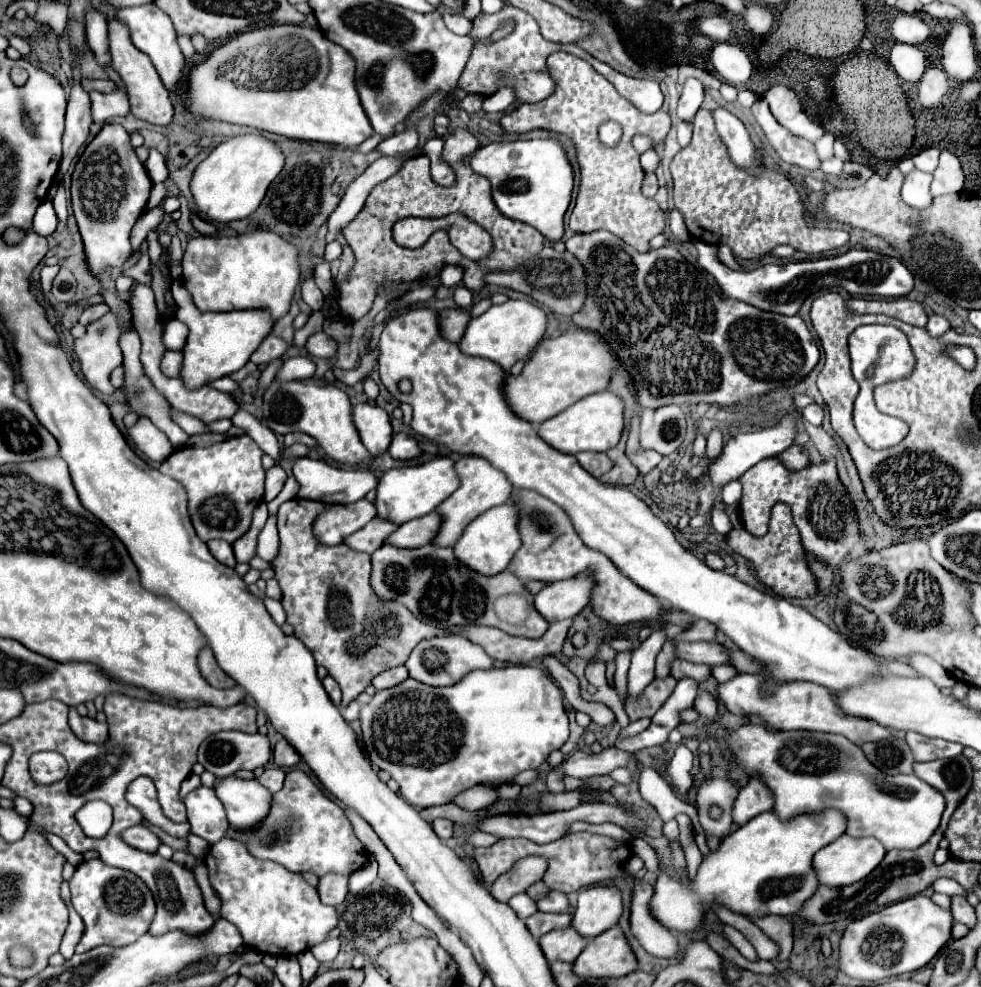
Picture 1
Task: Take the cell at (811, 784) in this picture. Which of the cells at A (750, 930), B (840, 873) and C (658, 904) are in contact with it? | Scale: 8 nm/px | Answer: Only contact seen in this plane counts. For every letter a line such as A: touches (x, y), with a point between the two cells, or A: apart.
A: apart
B: touches (868, 836)
C: touches (812, 812)

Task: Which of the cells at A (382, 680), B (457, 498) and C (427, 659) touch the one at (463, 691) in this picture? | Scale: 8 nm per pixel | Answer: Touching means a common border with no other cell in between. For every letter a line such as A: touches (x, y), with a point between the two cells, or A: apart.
A: touches (393, 686)
B: apart
C: touches (450, 684)

